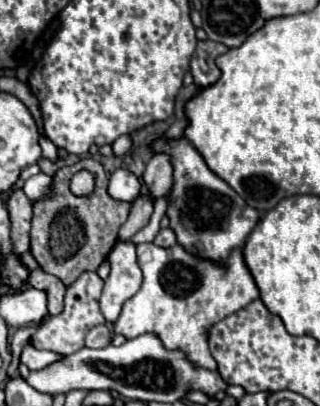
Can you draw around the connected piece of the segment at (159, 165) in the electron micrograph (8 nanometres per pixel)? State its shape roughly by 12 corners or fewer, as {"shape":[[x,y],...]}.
{"shape":[[153,154],[143,182],[155,200],[171,188],[171,164]]}

